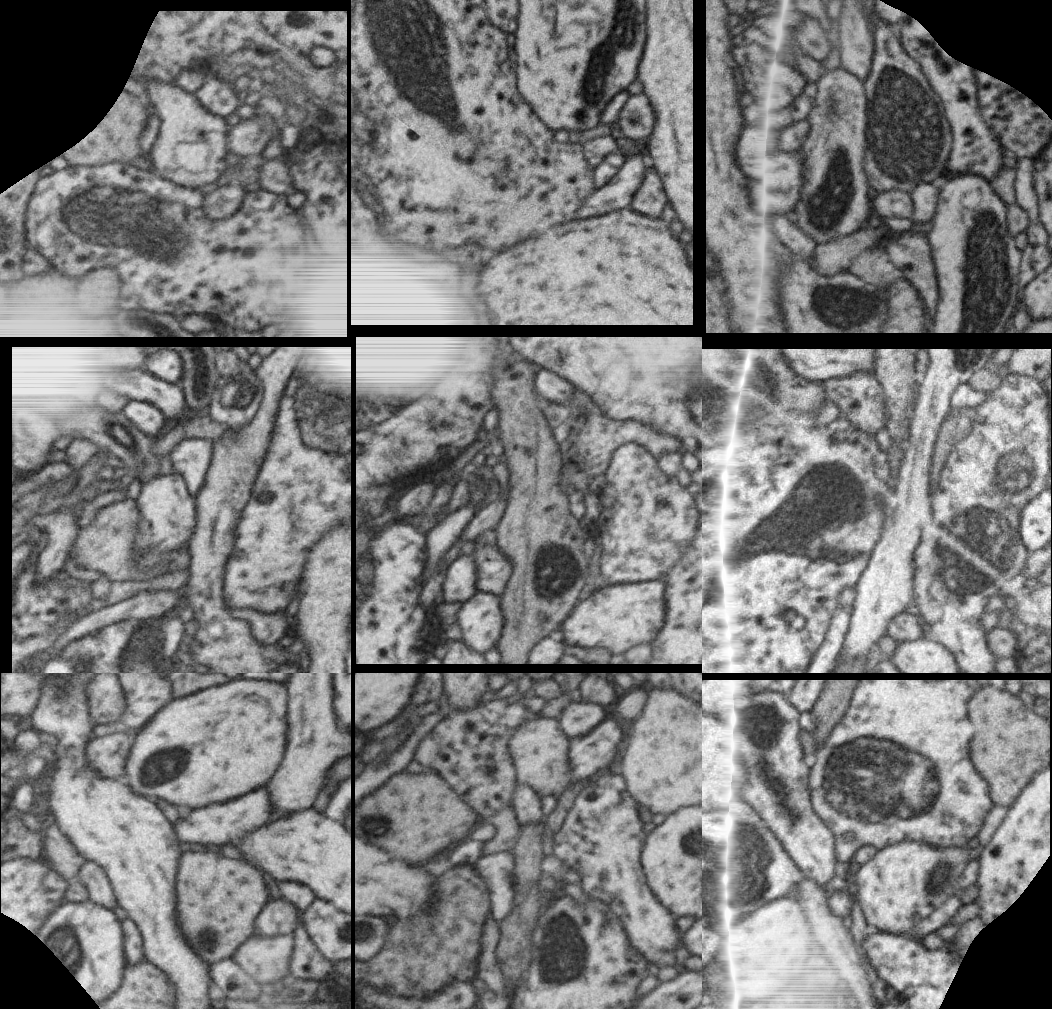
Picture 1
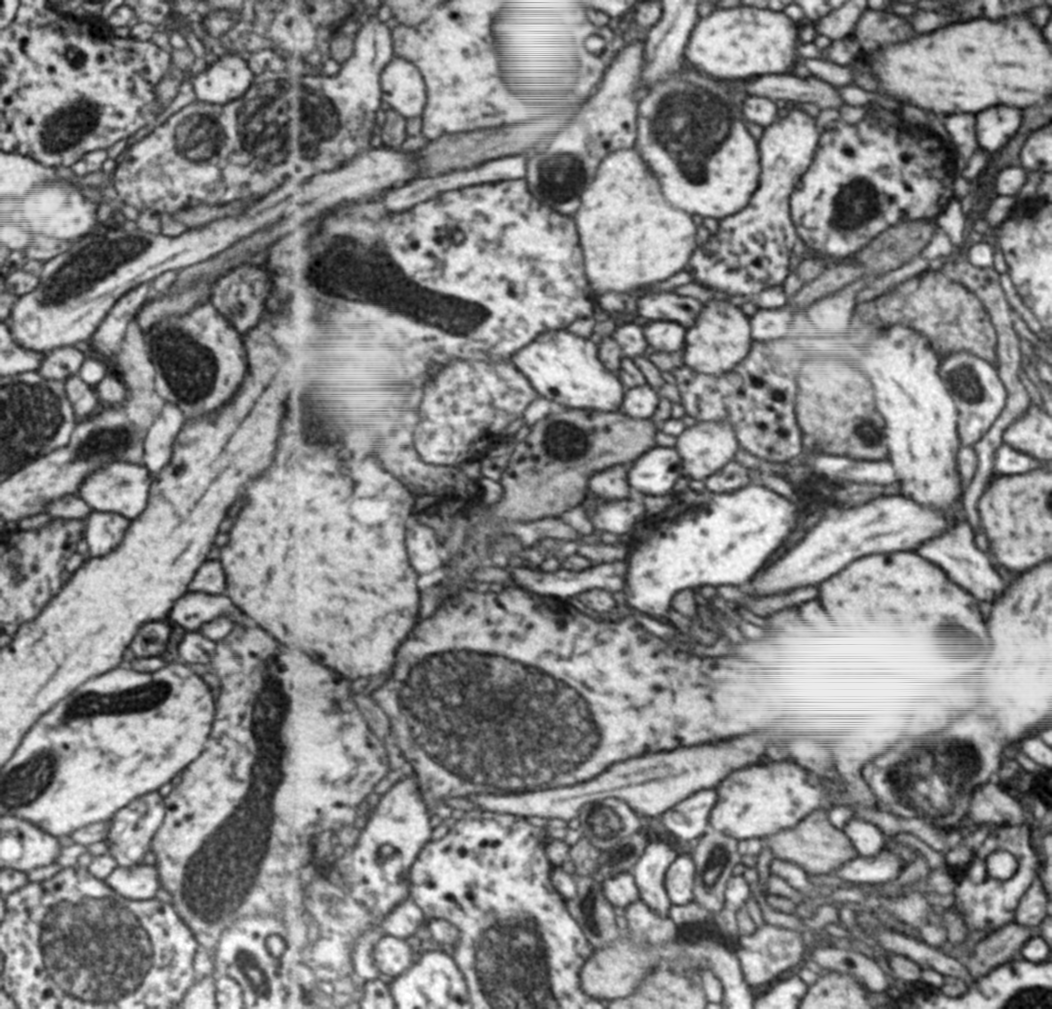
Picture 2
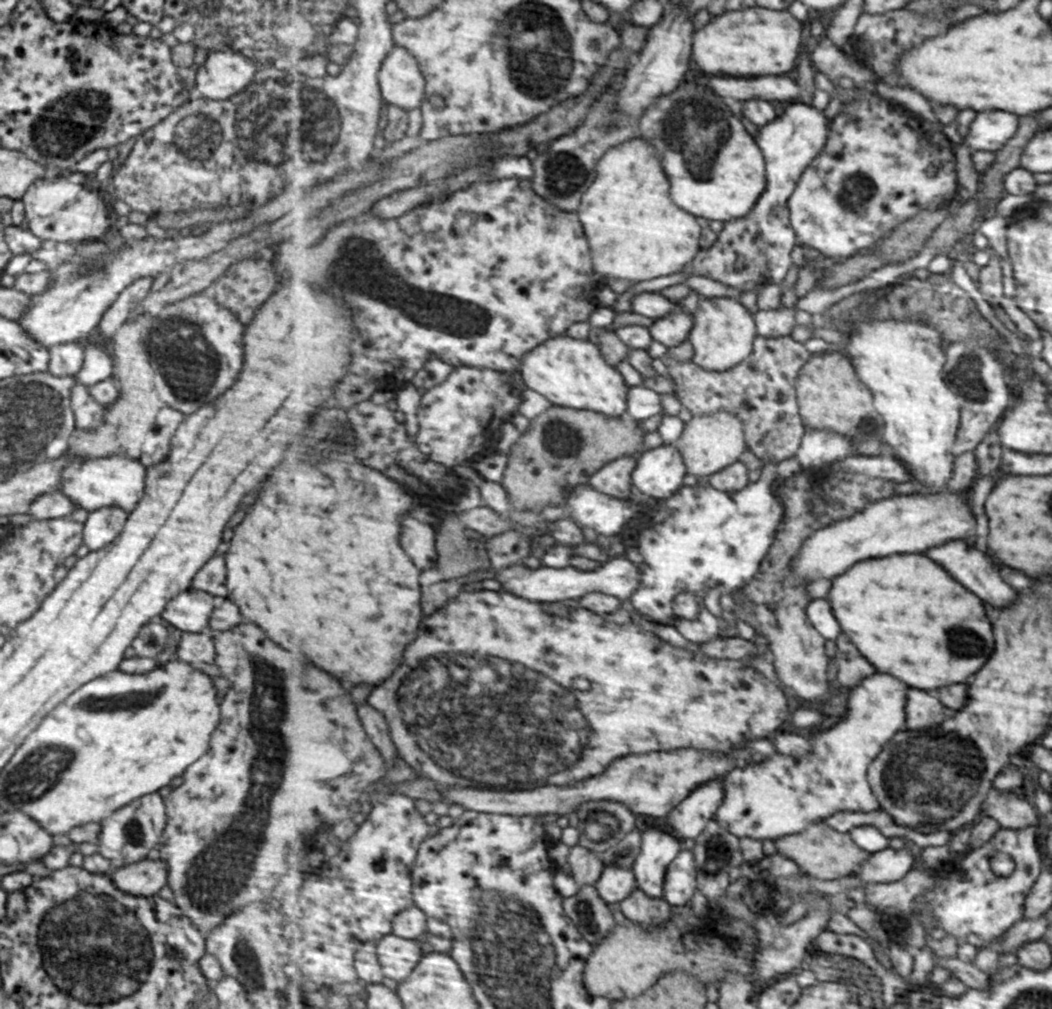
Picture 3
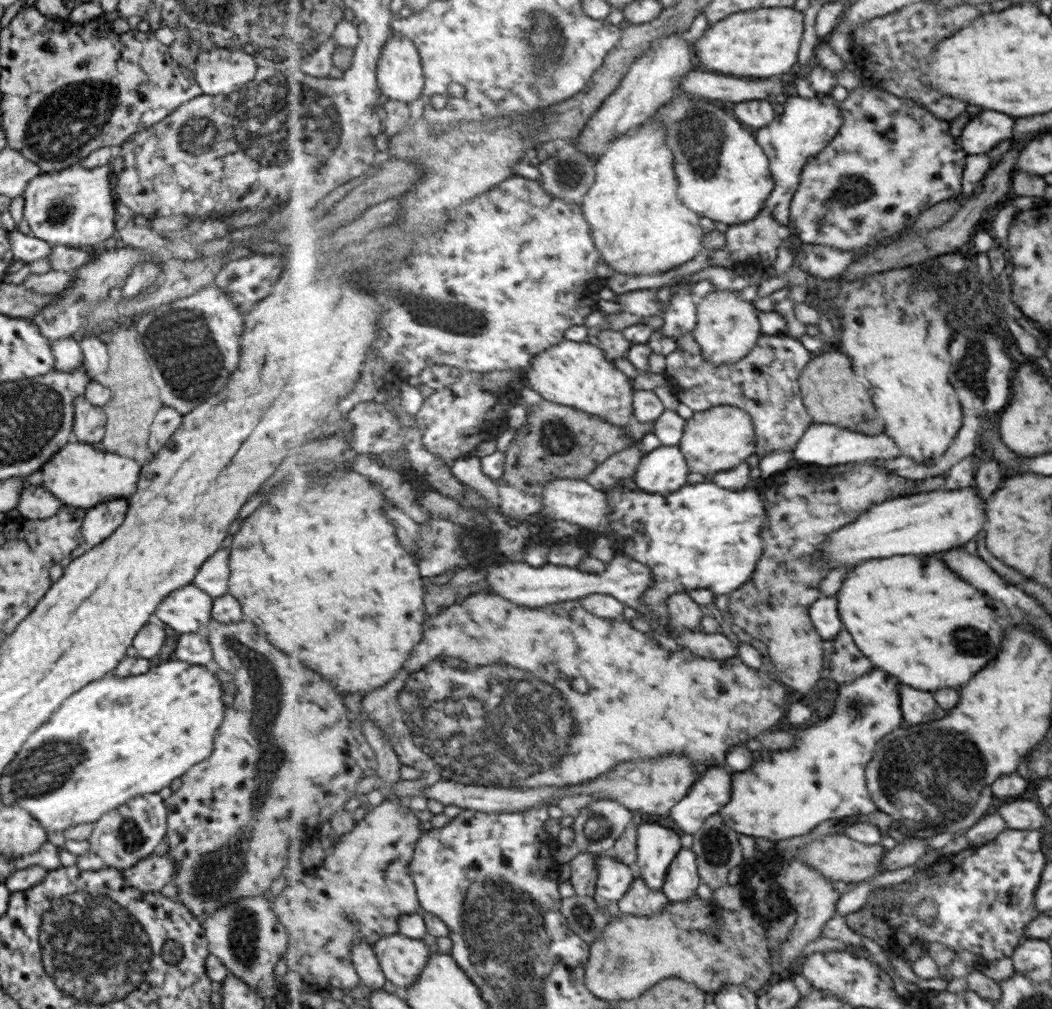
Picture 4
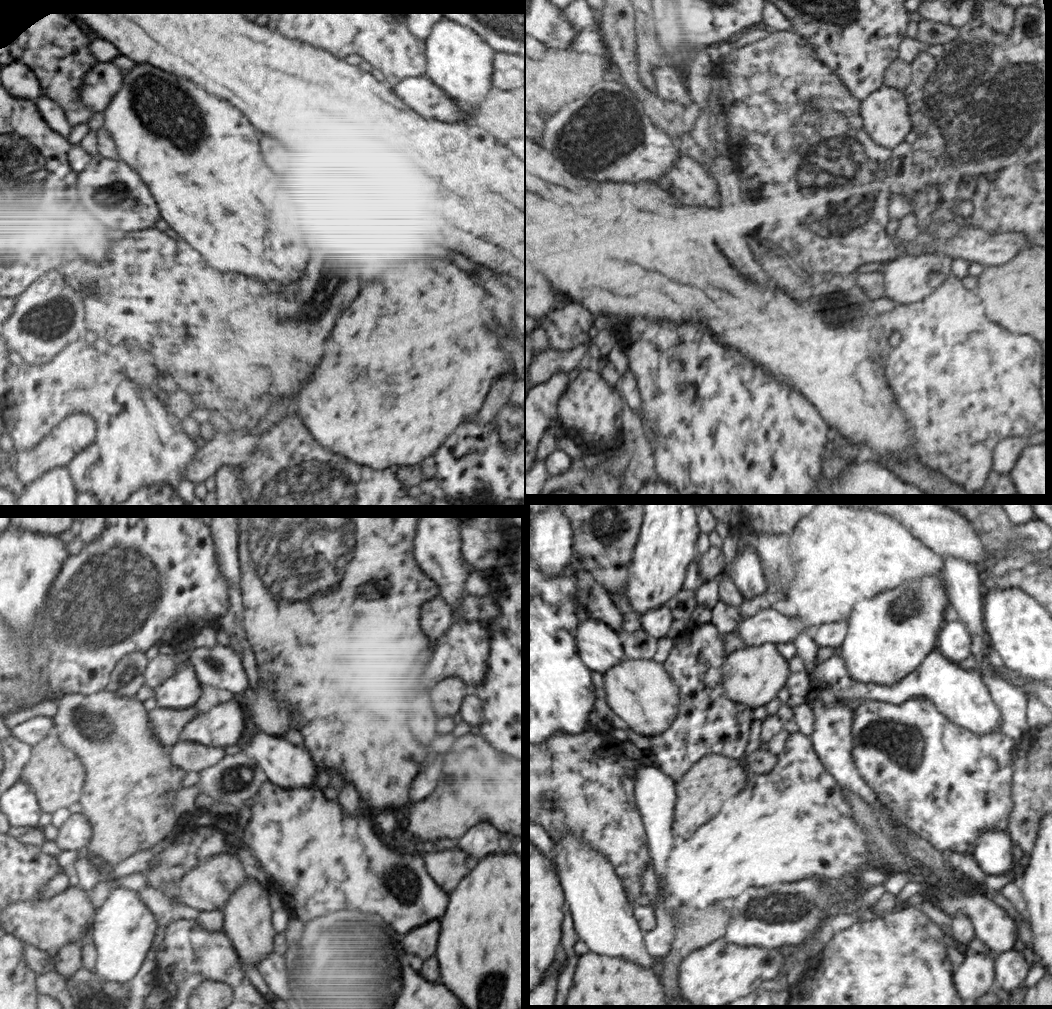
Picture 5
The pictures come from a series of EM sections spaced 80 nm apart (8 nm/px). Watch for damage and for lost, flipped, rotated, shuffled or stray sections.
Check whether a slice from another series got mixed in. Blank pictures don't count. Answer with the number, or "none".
none

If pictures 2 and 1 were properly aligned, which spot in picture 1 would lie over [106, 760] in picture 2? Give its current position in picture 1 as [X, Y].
[567, 11]

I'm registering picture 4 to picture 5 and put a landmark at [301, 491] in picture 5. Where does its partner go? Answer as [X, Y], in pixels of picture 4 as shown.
[436, 715]

